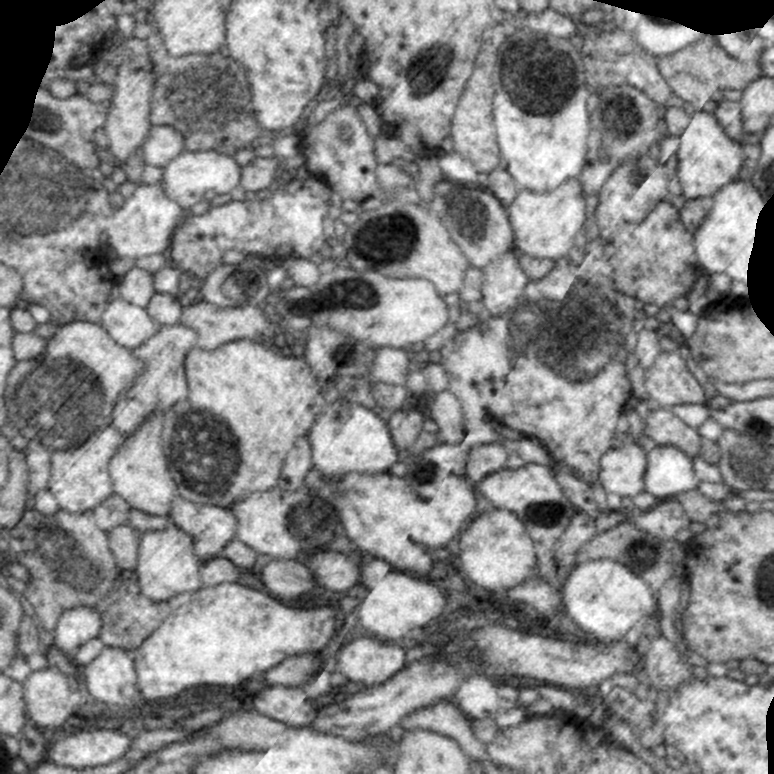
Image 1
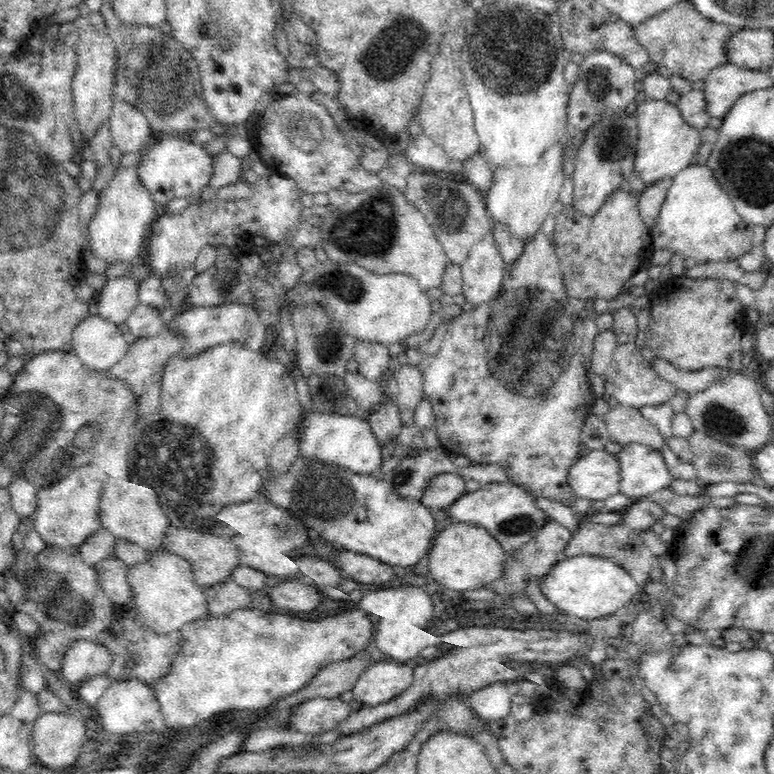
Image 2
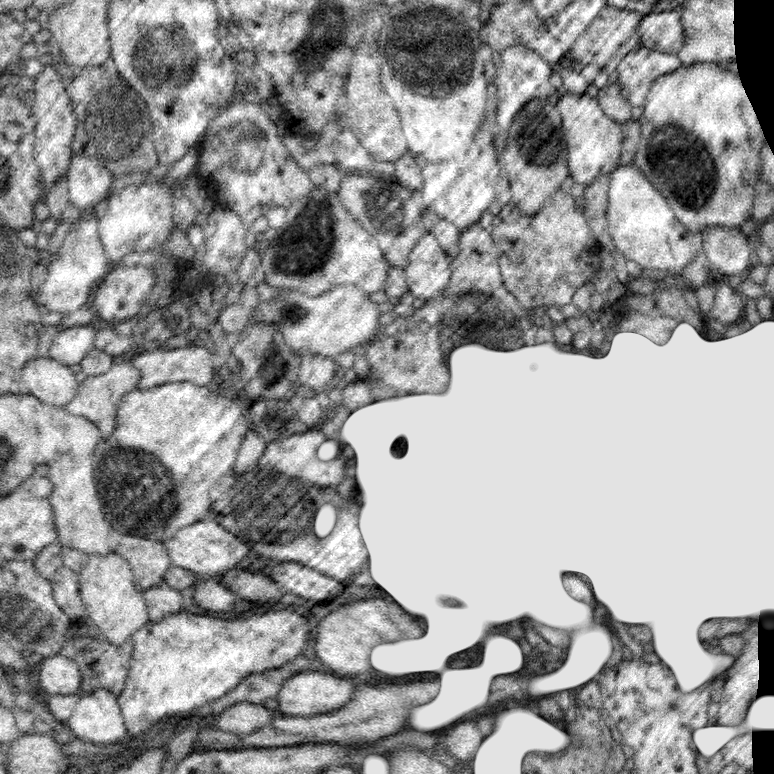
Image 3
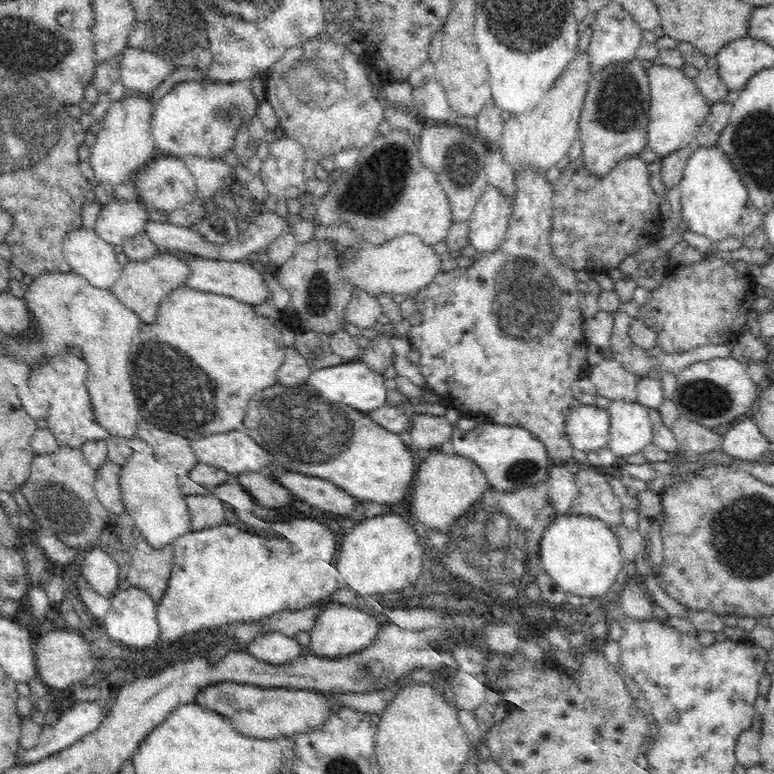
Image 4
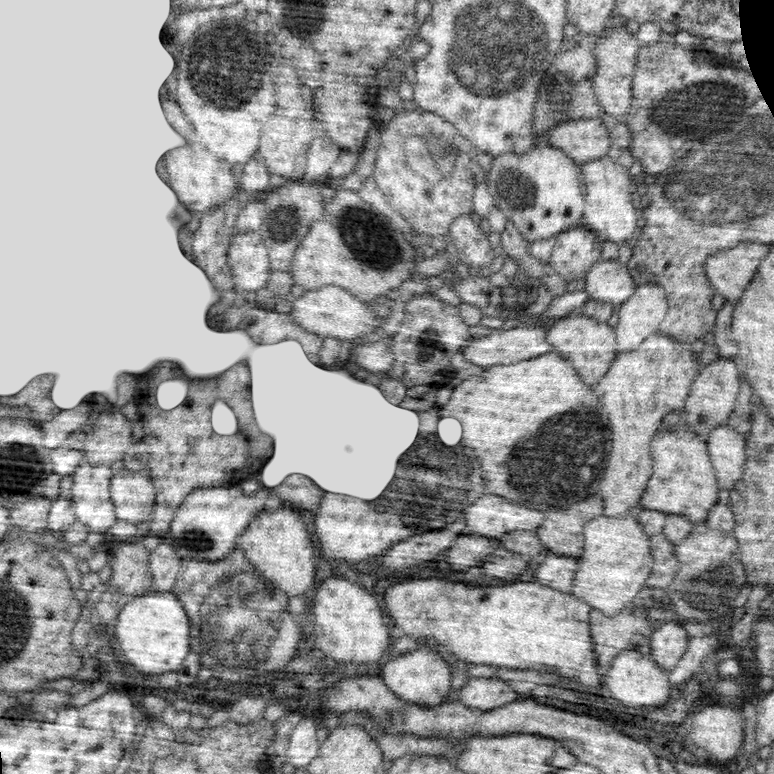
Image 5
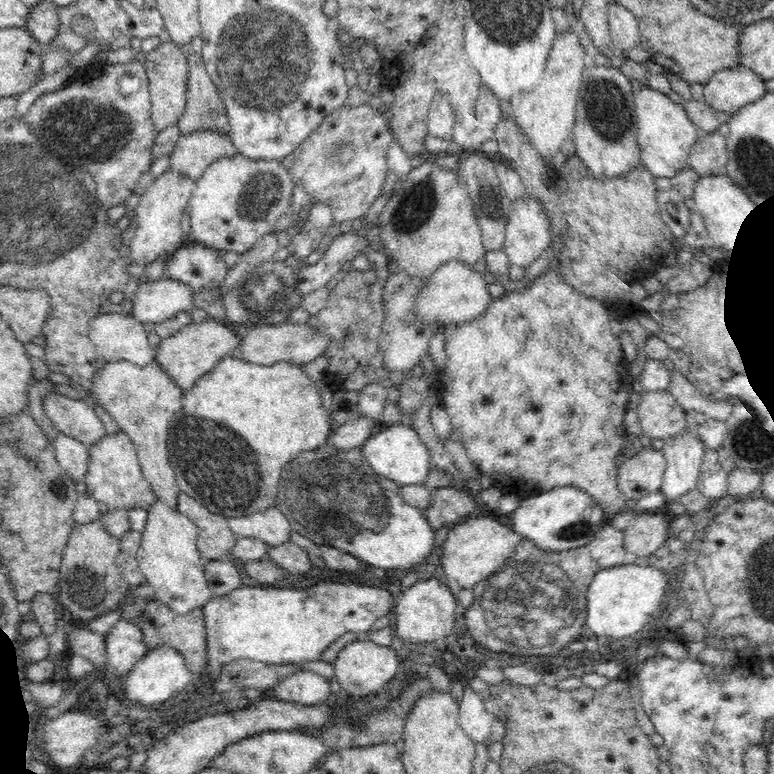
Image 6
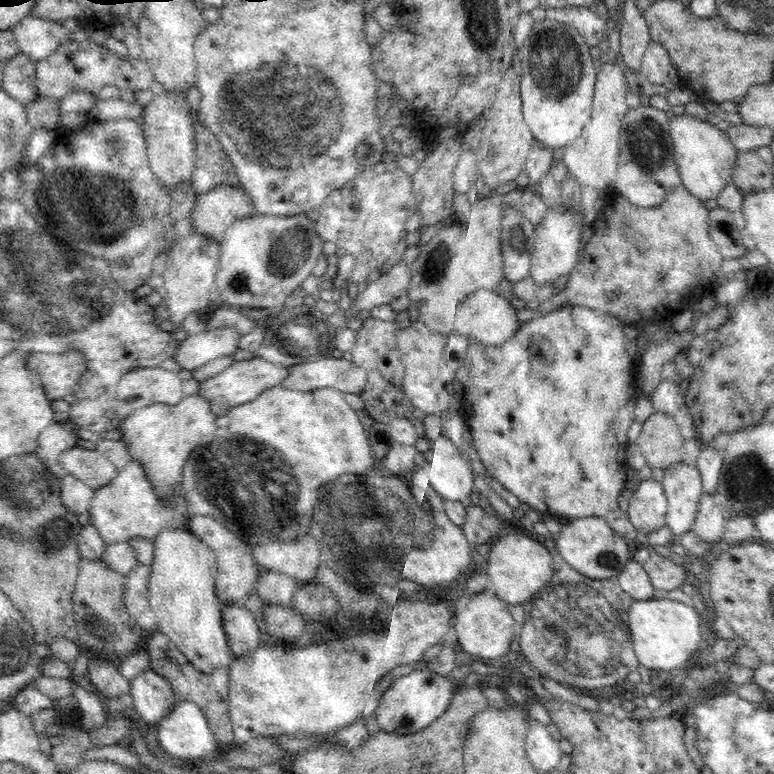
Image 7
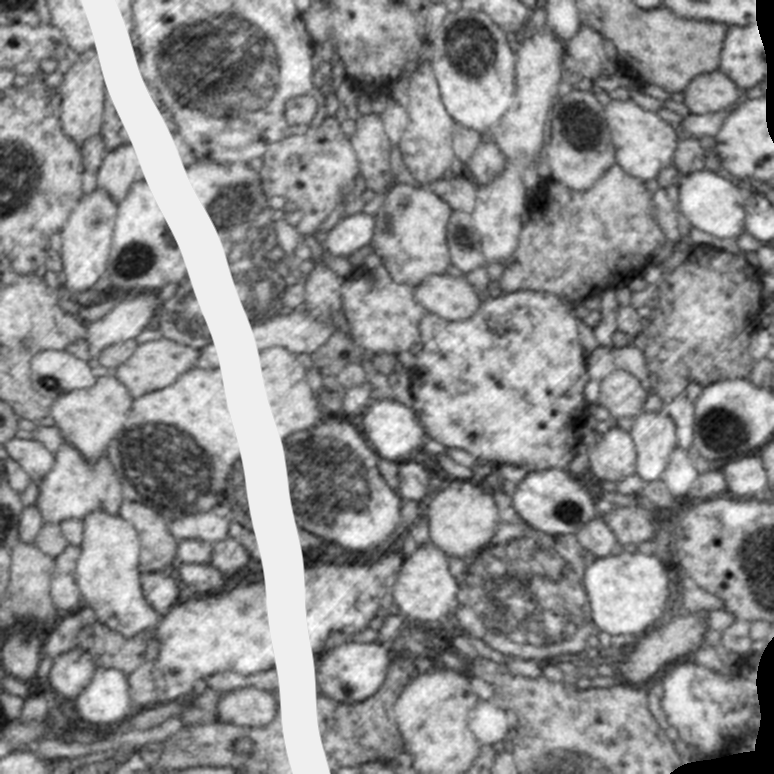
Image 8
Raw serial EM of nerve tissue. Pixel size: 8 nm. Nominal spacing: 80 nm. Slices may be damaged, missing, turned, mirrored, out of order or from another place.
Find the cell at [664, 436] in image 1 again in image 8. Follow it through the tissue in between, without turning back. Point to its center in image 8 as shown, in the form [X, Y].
[622, 395]

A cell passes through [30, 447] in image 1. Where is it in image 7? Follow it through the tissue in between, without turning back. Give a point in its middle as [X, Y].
[76, 497]

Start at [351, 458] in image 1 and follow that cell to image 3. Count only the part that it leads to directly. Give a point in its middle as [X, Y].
[308, 456]

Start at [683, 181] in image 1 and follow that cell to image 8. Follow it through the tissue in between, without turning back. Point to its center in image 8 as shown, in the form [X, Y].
[643, 141]

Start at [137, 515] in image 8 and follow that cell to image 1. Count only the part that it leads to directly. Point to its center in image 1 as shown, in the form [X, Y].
[211, 527]

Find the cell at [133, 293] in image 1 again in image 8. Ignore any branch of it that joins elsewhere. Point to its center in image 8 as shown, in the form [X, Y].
[128, 318]

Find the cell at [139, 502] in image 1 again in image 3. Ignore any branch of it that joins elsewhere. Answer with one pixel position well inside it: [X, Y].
[17, 434]

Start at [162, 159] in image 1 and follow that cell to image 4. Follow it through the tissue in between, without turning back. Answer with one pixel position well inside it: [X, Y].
[141, 71]

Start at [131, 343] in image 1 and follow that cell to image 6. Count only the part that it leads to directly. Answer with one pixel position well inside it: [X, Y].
[114, 337]

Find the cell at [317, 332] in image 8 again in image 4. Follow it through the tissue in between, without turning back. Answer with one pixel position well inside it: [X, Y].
[240, 281]

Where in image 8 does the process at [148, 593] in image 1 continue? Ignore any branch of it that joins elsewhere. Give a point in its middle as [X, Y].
[108, 555]

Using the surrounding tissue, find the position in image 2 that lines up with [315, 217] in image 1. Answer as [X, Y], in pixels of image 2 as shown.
[286, 212]

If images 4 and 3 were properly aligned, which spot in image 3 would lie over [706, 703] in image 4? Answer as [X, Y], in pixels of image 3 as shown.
[662, 722]

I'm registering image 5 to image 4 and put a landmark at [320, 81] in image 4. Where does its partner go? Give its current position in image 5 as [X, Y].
[428, 156]

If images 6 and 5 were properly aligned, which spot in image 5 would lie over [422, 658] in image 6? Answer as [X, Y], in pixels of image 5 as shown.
[358, 673]

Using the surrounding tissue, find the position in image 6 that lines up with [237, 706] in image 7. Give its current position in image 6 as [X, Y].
[216, 634]

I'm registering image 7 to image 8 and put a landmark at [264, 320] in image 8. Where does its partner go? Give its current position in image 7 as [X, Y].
[322, 357]

